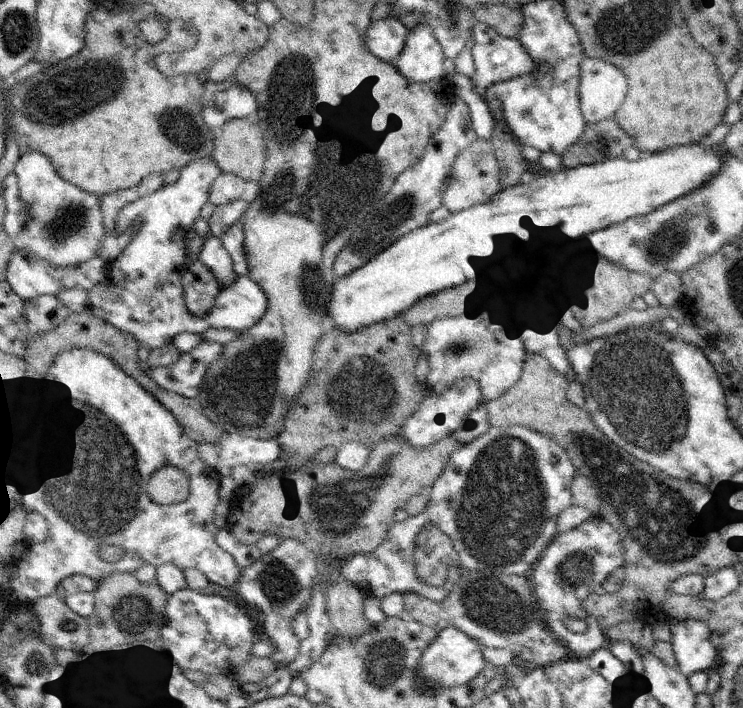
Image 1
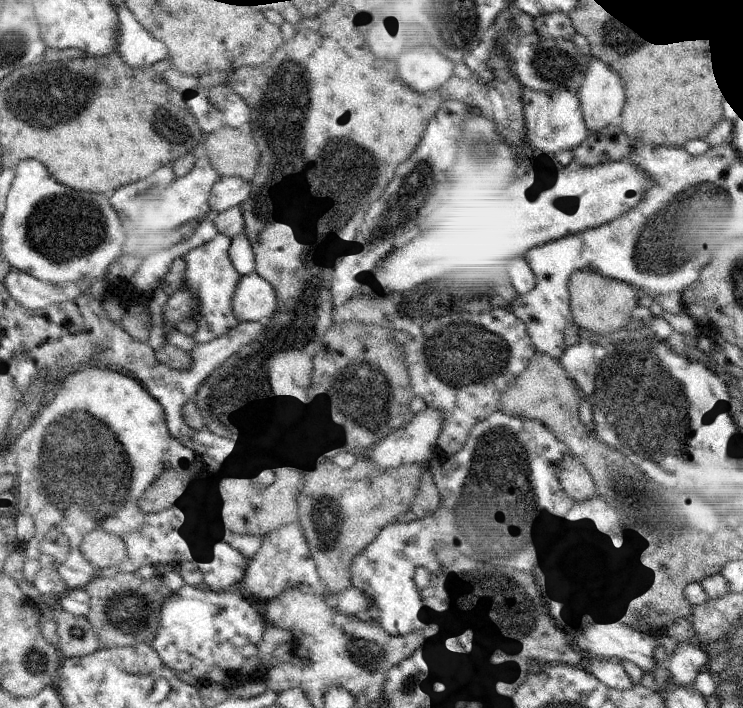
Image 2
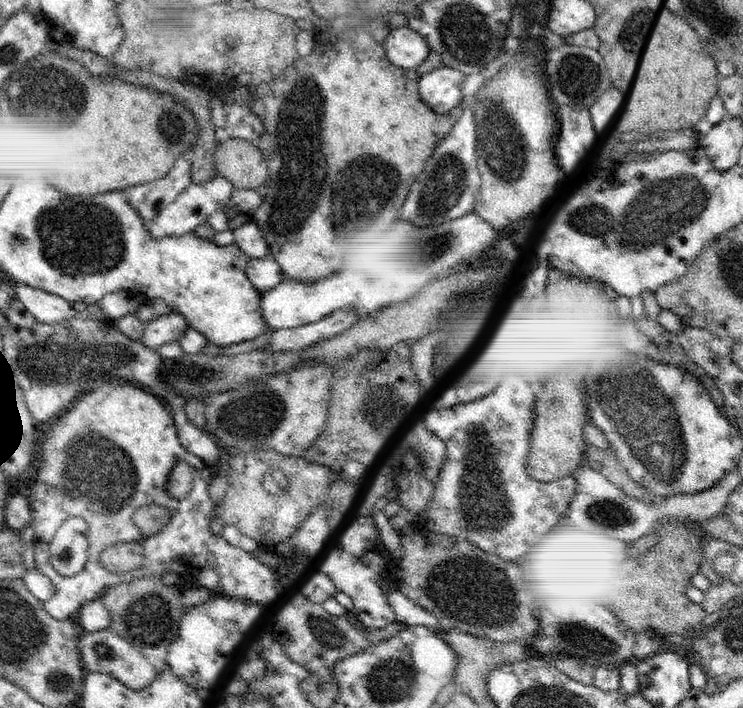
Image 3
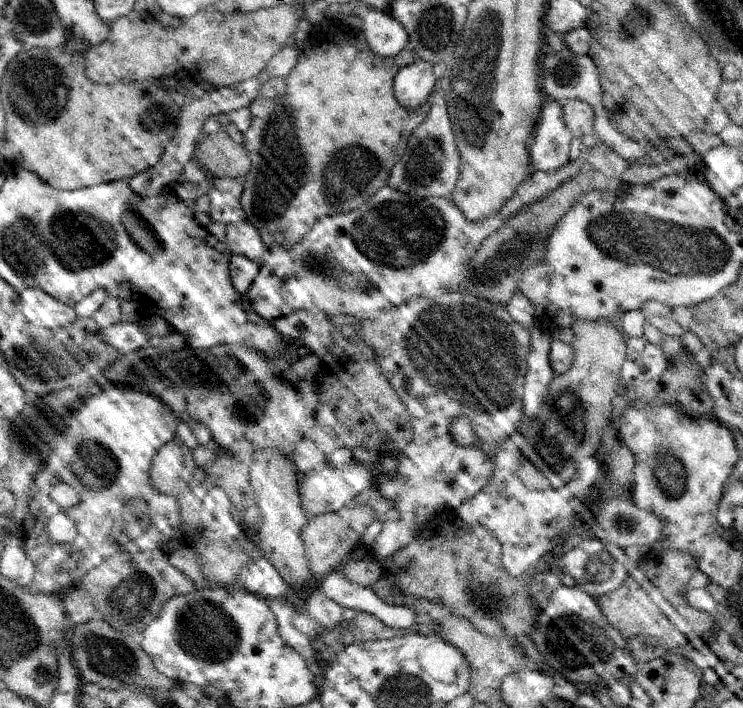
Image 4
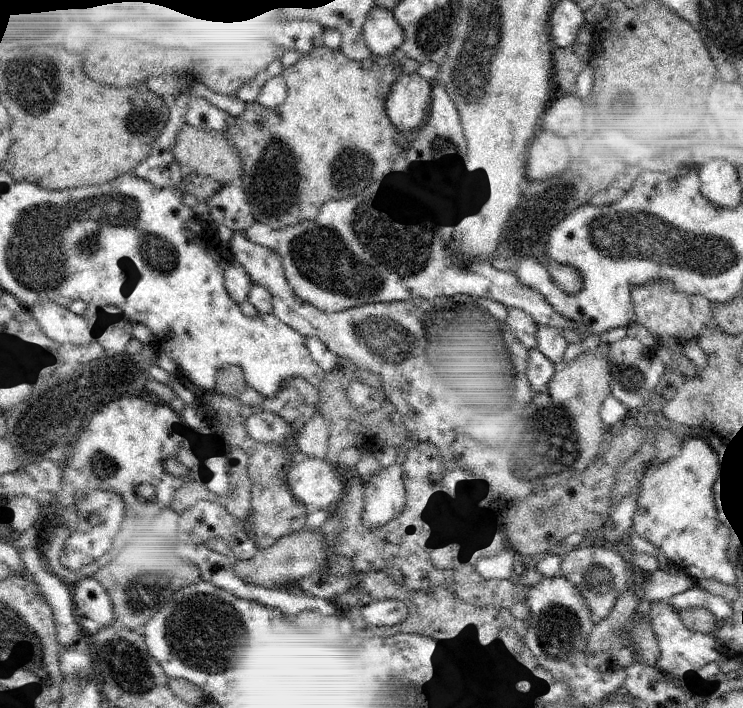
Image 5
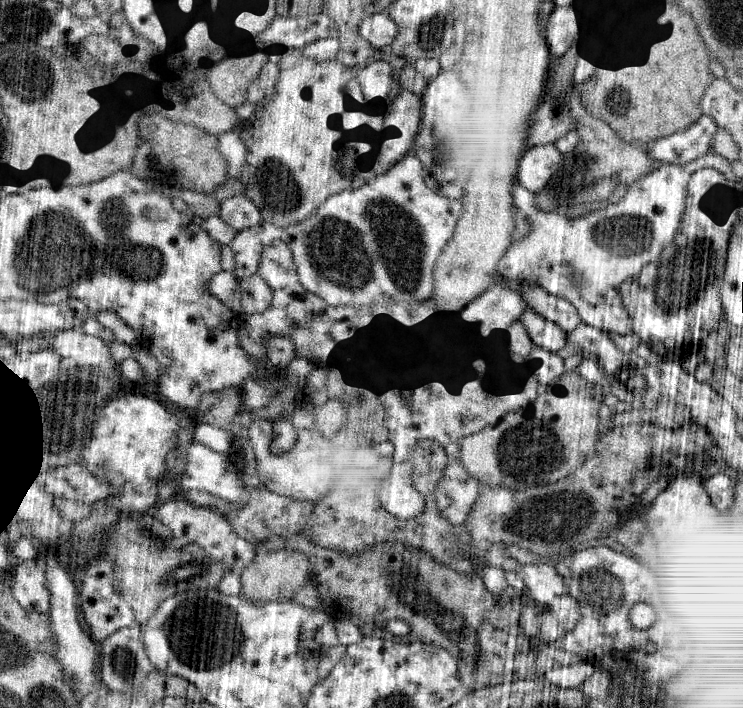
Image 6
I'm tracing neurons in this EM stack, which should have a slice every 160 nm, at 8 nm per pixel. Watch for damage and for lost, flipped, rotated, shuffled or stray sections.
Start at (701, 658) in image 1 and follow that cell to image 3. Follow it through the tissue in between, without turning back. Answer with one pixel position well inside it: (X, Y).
(665, 681)

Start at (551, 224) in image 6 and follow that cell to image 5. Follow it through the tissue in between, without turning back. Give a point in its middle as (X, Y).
(663, 230)

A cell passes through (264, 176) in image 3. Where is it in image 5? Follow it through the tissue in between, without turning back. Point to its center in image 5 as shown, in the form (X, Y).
(202, 153)

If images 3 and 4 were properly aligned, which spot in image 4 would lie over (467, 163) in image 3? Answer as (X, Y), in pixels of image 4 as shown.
(446, 150)

